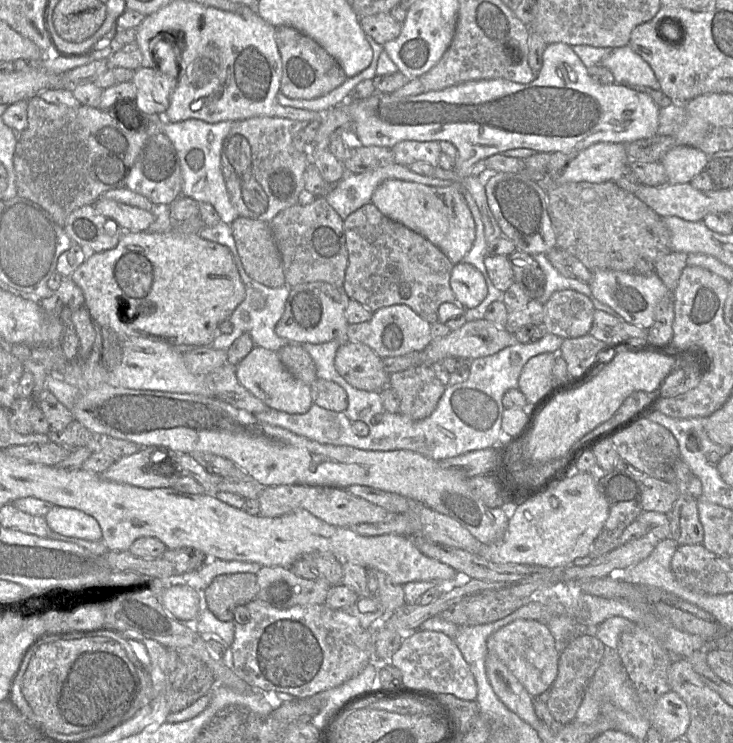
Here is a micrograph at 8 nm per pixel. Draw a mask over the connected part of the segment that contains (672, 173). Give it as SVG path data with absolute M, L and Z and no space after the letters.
M676 145L670 149L660 161L667 174L668 183L690 183L691 180L704 171L708 165L709 156L699 149Z

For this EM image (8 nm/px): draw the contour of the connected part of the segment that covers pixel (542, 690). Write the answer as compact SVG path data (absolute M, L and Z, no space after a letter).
M518 619L487 639L488 653L497 656L533 698L544 698L557 676L560 651L548 627L536 620Z

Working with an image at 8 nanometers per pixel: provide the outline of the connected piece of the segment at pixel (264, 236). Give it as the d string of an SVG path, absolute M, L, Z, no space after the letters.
M239 216L231 230L247 274L270 288L284 286L283 263L270 224Z

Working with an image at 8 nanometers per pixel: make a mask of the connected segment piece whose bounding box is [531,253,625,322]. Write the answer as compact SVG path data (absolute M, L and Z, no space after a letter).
M545 253L533 254L531 256L538 262L545 276L544 292L537 299L539 303L544 305L555 291L572 289L587 296L592 301L596 310L604 311L616 317L620 322L625 322L617 312L593 296L587 283L561 275L547 259Z

